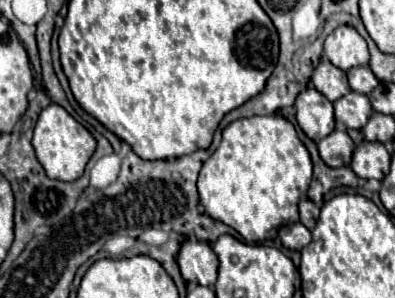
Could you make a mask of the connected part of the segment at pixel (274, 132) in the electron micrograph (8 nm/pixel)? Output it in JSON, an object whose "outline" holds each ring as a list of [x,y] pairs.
{"outline":[[[272,114],[272,116],[252,116],[252,118],[242,118],[242,120],[236,120],[232,124],[228,124],[222,132],[222,142],[220,146],[216,148],[216,152],[204,162],[202,170],[200,170],[200,176],[198,176],[198,192],[200,192],[200,204],[206,208],[206,214],[214,220],[220,220],[224,224],[228,224],[230,228],[234,228],[246,242],[262,242],[266,238],[266,234],[274,228],[280,228],[284,224],[292,224],[292,222],[298,222],[298,202],[300,198],[306,196],[308,192],[308,186],[310,186],[310,180],[312,180],[312,162],[310,162],[310,154],[306,150],[306,146],[300,142],[298,134],[296,134],[296,128],[280,114]]]}

